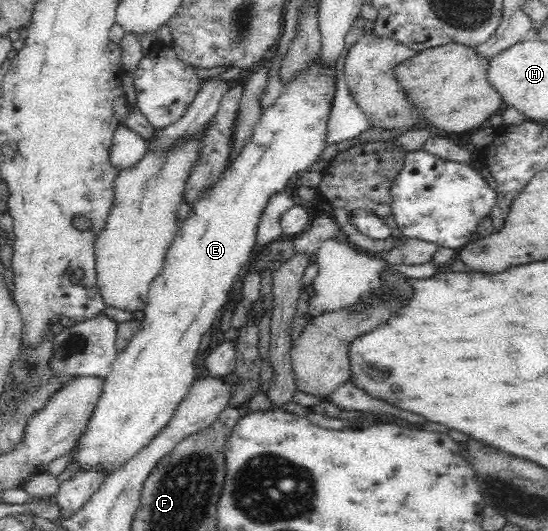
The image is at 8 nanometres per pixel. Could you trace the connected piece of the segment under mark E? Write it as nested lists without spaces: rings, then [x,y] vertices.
[[[307,67],[305,71],[297,73],[297,76],[284,86],[284,93],[279,97],[277,103],[269,109],[264,109],[261,113],[261,119],[258,120],[257,125],[254,127],[253,135],[250,136],[249,141],[245,143],[245,147],[241,149],[241,155],[226,166],[225,171],[218,177],[217,183],[209,189],[209,191],[203,193],[201,199],[197,199],[195,204],[195,211],[191,213],[191,217],[187,219],[187,223],[179,225],[176,239],[173,244],[170,245],[166,252],[165,267],[163,271],[153,279],[147,295],[147,303],[144,305],[143,315],[144,318],[141,320],[141,329],[131,336],[130,342],[122,349],[121,352],[115,356],[115,361],[109,368],[109,373],[104,377],[104,385],[97,400],[97,405],[93,410],[92,416],[90,417],[89,423],[86,428],[80,434],[78,441],[74,445],[73,457],[71,457],[70,465],[77,466],[77,473],[79,472],[103,472],[105,476],[111,476],[116,473],[119,469],[122,469],[127,462],[131,461],[135,455],[138,455],[147,444],[149,444],[162,429],[168,426],[169,420],[173,417],[173,413],[176,412],[179,403],[183,401],[185,395],[191,386],[194,384],[196,379],[196,368],[193,365],[195,361],[195,355],[197,355],[197,349],[201,345],[201,339],[205,333],[211,331],[215,319],[219,317],[223,305],[227,303],[229,299],[229,293],[231,293],[231,283],[233,279],[239,275],[240,271],[243,271],[245,265],[252,257],[252,250],[256,243],[256,231],[258,230],[258,223],[260,222],[263,208],[266,206],[268,197],[276,191],[281,191],[287,184],[287,181],[291,179],[294,174],[303,173],[310,163],[316,161],[323,149],[325,148],[325,136],[326,127],[331,111],[331,99],[333,99],[334,87],[333,81],[325,81],[322,73],[319,73],[319,69],[315,67]]]

